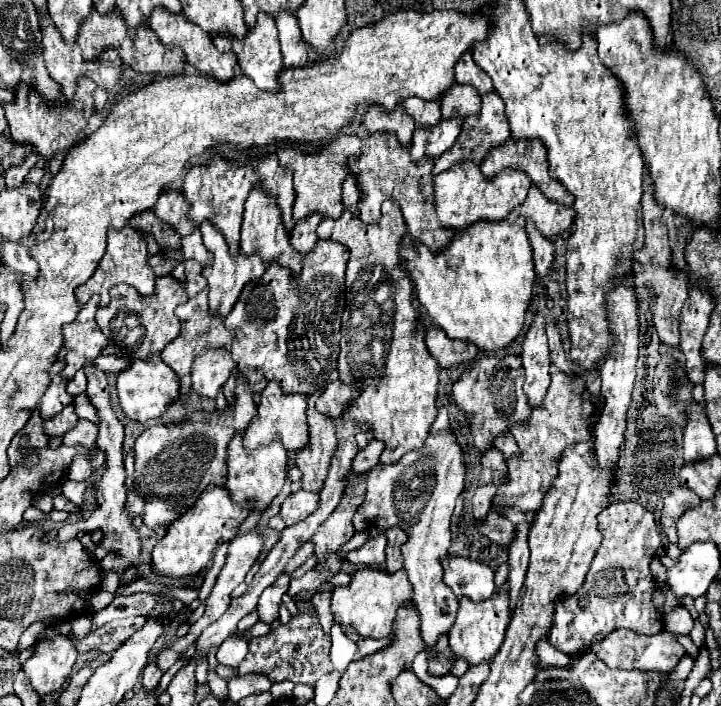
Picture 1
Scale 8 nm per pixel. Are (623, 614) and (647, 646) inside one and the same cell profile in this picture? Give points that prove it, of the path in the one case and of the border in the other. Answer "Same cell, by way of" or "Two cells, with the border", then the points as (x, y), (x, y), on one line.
Two cells, with the border (588, 651), (589, 648), (603, 641), (616, 629), (629, 629), (634, 633), (649, 636), (657, 635), (664, 630)

